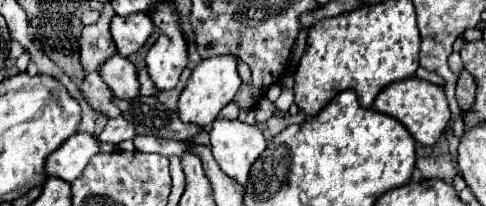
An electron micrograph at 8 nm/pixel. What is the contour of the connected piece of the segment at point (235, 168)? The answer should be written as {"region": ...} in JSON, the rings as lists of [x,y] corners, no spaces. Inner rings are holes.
{"region":[[[215,120],[209,134],[219,168],[237,184],[245,186],[251,164],[267,148],[263,132],[239,120]]]}

